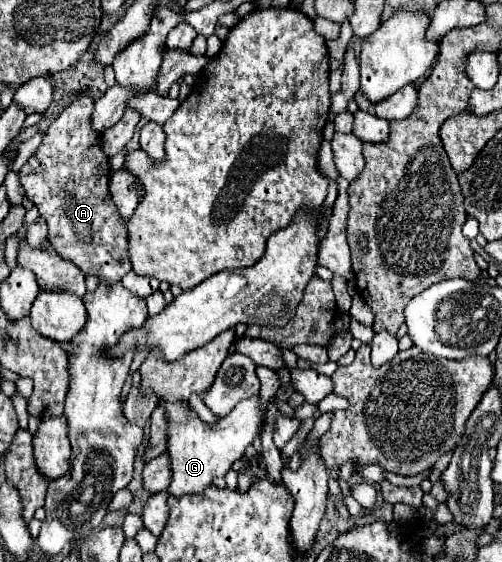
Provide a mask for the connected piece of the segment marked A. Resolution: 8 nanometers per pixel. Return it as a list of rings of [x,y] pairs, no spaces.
[[[79,95],[49,127],[39,145],[37,153],[21,167],[21,185],[27,191],[27,197],[37,205],[39,213],[49,223],[49,241],[61,253],[63,259],[73,261],[83,273],[97,273],[101,281],[113,285],[121,281],[125,273],[131,271],[129,253],[127,253],[127,233],[125,221],[121,219],[113,199],[109,195],[109,159],[101,149],[101,135],[91,129],[89,115],[93,111],[93,99]]]

